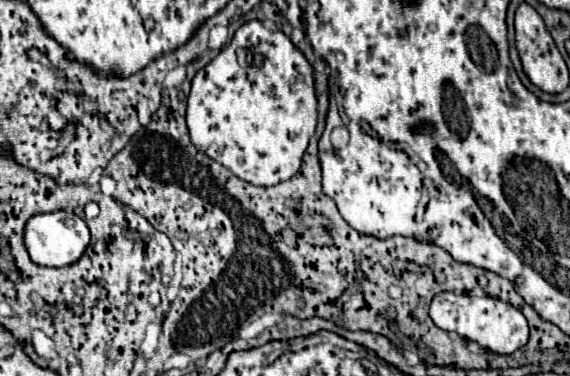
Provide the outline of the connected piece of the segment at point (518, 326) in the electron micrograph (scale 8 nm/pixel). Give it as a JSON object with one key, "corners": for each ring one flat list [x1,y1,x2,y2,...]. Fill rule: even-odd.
{"corners":[[445,291,433,297,429,315,437,327,445,331,455,331,463,339,477,341,481,347,493,353,509,355,517,351,521,345,525,345,525,341,529,339,529,325,523,313,513,305,493,297,469,297,469,295,455,295,451,291]]}

